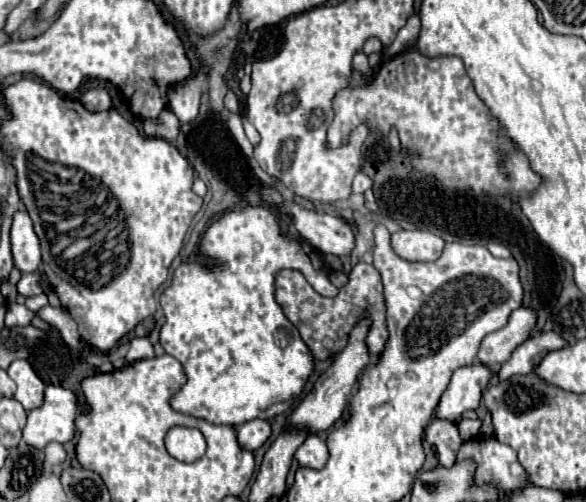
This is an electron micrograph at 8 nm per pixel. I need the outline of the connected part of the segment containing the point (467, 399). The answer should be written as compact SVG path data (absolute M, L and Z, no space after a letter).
M480 361L456 369L444 397L440 399L440 405L436 407L436 417L458 419L464 411L478 409L482 389L488 385L492 375L492 367Z

